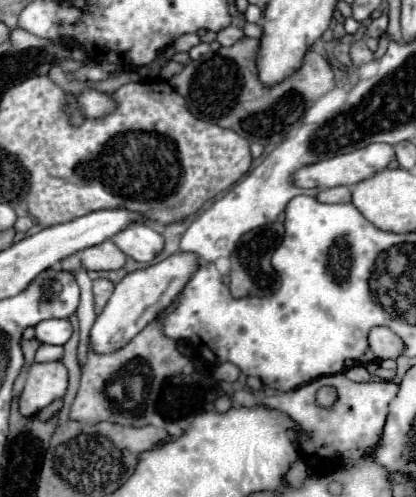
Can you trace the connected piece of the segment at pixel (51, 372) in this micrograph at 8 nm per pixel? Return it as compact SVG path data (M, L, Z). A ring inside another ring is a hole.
M32 363L26 375L26 385L20 395L20 413L36 415L56 399L62 399L68 389L68 369L62 363Z

